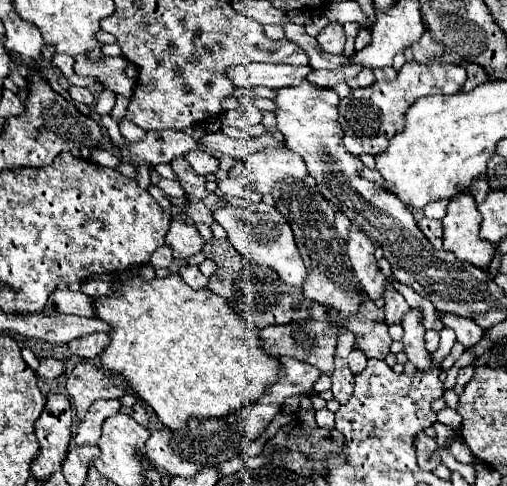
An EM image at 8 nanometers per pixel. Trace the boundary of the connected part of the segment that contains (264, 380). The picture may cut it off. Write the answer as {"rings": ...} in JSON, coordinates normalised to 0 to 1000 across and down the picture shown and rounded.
{"rings":[[[337,564],[298,580],[262,572],[243,580],[231,601],[235,609],[187,617],[187,630],[195,630],[195,654],[223,675],[219,708],[199,728],[199,749],[243,774],[262,811],[294,831],[333,885],[357,885],[373,864],[400,868],[464,852],[483,831],[511,823],[523,802],[550,782],[558,765],[554,741],[519,716],[519,700],[511,700],[503,671],[479,663],[475,646],[460,642],[448,617],[416,597],[381,597],[357,568]]]}

